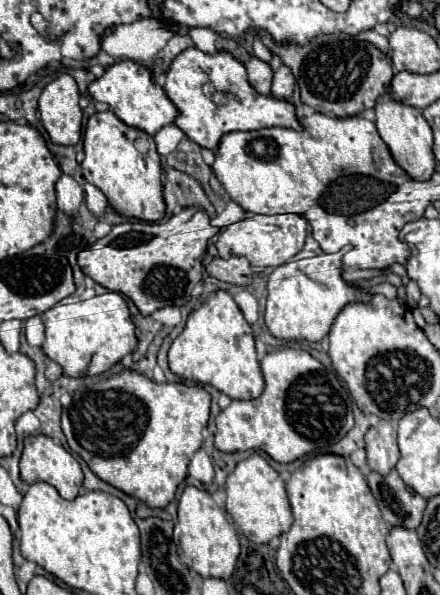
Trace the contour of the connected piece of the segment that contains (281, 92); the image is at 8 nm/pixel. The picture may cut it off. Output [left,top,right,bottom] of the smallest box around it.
[272,65,294,99]

